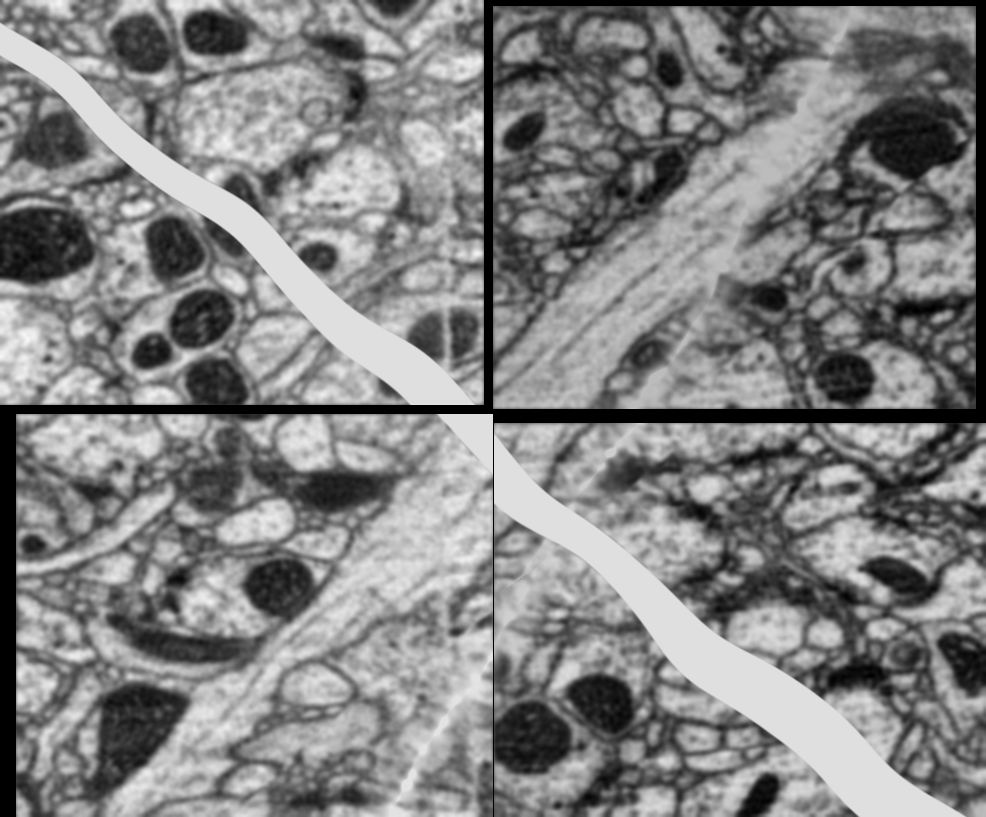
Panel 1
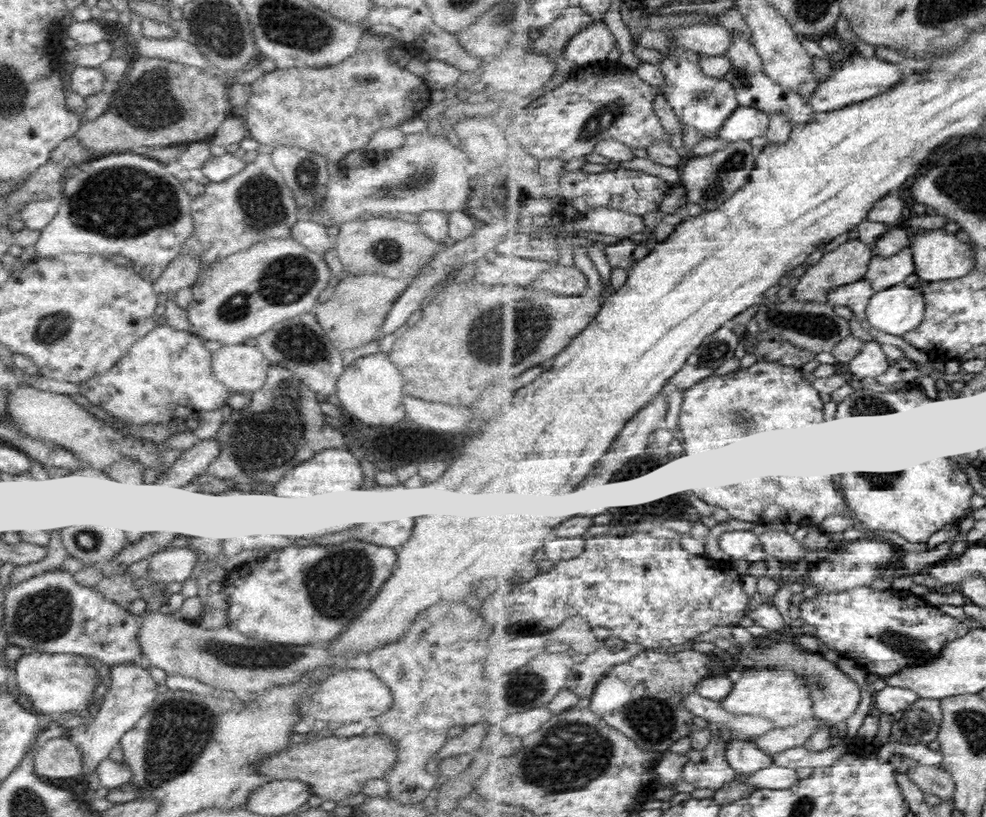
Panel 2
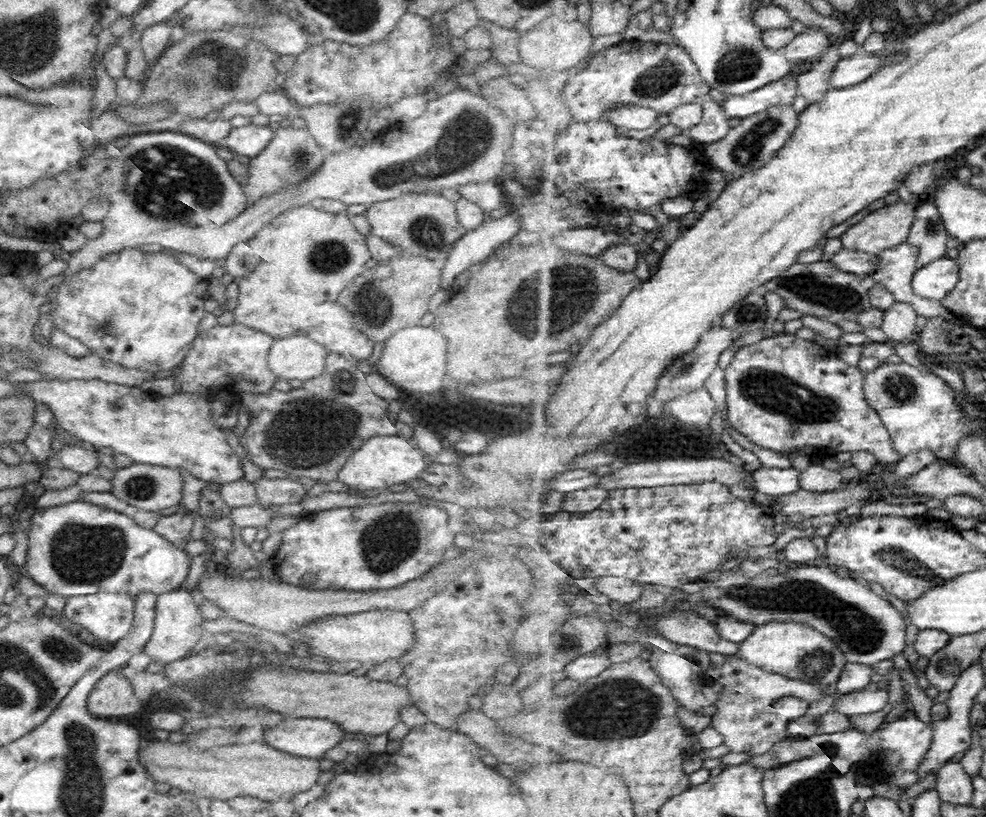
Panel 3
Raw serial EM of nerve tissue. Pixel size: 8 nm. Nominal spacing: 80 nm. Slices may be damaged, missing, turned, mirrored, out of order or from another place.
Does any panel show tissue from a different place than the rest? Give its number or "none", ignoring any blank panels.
none

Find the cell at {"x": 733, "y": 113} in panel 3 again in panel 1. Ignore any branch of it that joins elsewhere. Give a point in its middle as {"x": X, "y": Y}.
{"x": 685, "y": 121}

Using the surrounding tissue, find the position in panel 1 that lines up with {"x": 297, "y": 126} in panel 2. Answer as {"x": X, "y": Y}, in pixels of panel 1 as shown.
{"x": 227, "y": 134}

